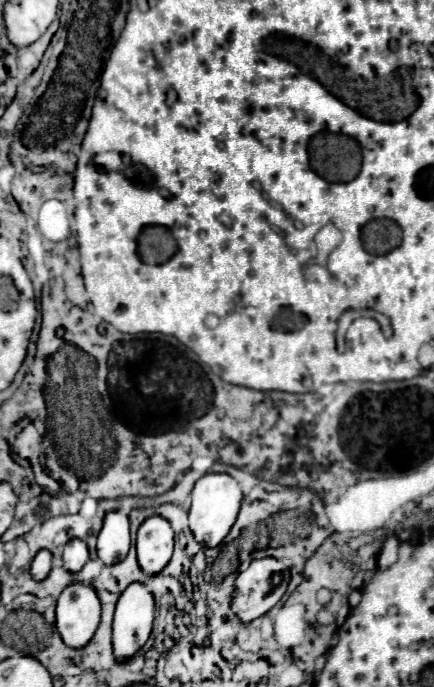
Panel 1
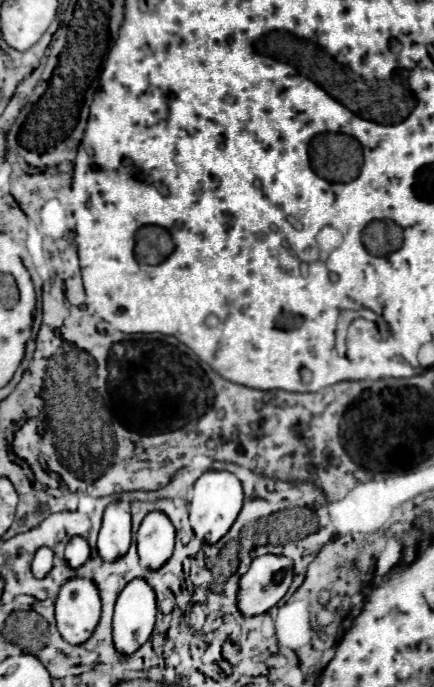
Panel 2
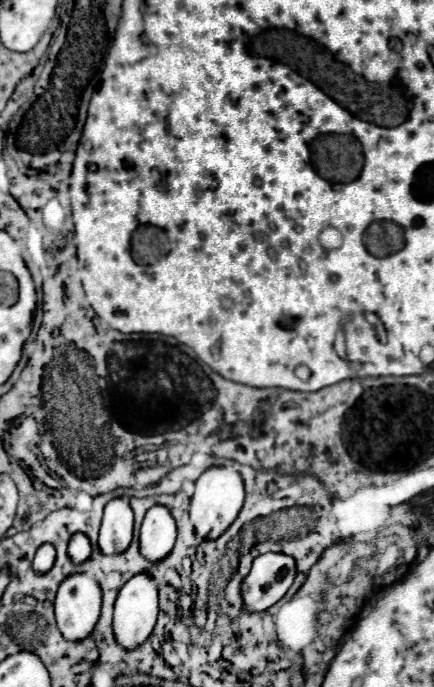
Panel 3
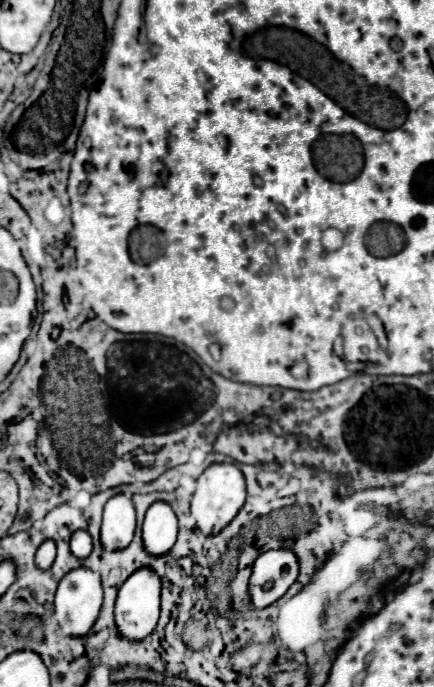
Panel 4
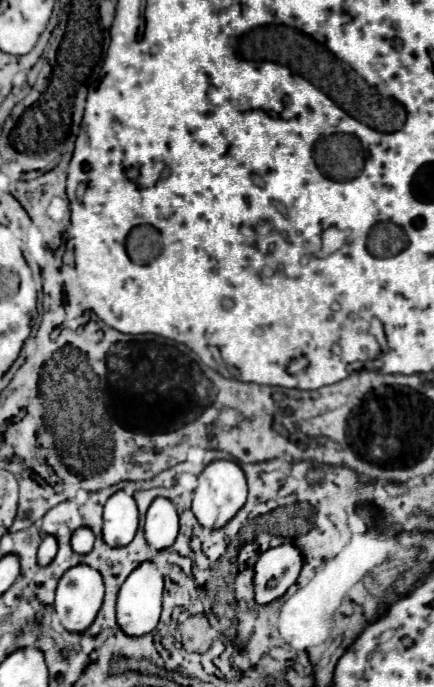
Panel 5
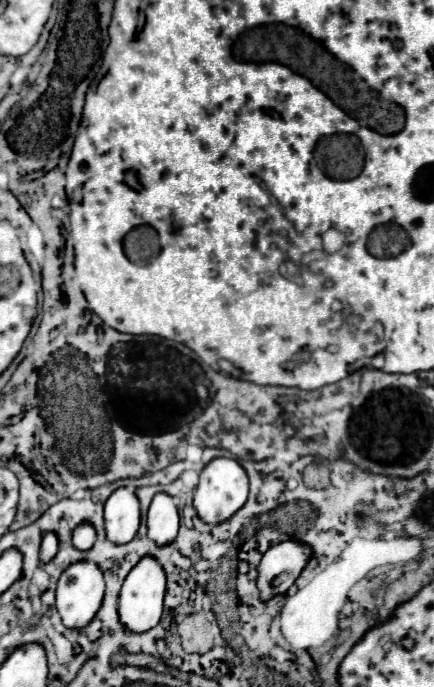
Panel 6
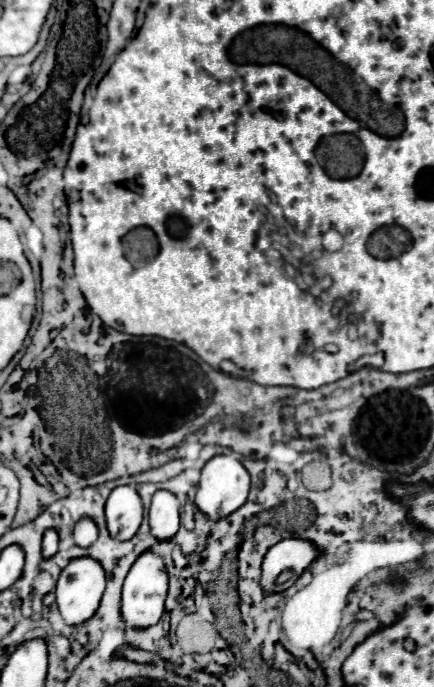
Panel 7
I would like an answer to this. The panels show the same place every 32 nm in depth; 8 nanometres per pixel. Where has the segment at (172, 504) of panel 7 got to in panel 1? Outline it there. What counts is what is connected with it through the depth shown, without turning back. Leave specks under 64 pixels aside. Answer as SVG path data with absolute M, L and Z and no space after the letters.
M152 516L140 526L136 552L138 564L146 574L150 576L160 574L172 558L172 548L174 548L172 528L164 518Z

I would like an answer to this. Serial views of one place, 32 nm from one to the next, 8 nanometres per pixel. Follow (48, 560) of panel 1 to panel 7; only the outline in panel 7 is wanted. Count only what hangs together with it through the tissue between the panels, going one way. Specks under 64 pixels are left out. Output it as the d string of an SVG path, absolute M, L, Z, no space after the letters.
M48 530L48 532L44 532L44 540L42 540L42 556L52 558L56 552L58 552L56 530Z

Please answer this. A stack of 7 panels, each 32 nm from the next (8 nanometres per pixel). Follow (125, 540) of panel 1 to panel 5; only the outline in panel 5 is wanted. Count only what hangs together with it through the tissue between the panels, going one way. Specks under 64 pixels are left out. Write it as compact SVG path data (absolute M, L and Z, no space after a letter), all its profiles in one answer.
M118 490L104 506L102 538L108 546L126 546L132 542L138 528L138 508L126 490Z

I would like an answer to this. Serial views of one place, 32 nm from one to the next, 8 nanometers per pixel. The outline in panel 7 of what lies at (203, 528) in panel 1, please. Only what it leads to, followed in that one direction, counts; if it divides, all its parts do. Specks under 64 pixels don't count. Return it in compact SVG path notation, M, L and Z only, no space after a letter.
M238 454L214 456L214 458L208 460L206 466L202 468L194 504L198 506L198 510L200 510L208 520L220 520L220 518L230 516L232 512L236 512L236 510L246 502L248 490L250 490L250 476L248 476L248 470L242 466L240 456L238 456Z

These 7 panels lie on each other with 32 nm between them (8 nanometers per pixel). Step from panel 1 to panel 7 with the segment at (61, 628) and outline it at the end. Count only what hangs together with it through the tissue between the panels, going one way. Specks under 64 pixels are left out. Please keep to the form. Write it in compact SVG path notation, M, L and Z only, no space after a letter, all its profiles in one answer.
M72 560L58 578L56 604L66 624L80 626L94 616L106 588L104 570L96 560Z

